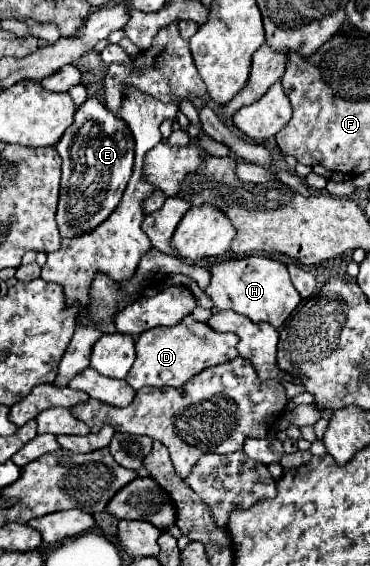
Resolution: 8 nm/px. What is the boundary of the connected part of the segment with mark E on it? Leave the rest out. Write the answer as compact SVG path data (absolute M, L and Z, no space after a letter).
M88 99L76 109L72 125L56 145L62 157L62 187L58 201L58 229L62 237L78 237L98 227L118 207L132 177L134 137L126 121L104 107L98 99Z

